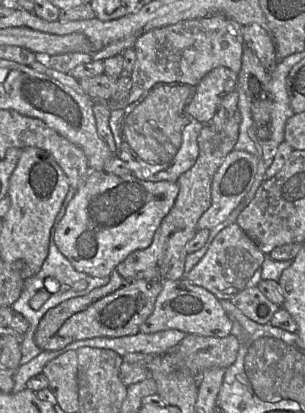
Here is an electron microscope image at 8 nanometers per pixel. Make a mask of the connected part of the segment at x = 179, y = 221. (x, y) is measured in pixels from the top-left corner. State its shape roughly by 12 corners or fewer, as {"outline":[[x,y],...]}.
{"outline":[[204,124],[151,245],[40,320],[42,351],[136,335],[185,276],[186,245],[239,136]]}

